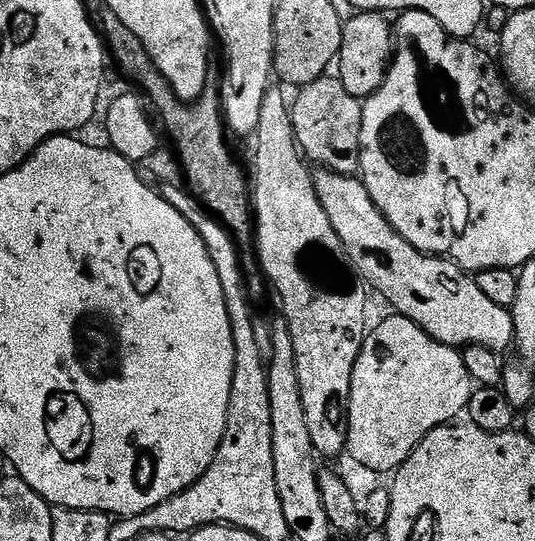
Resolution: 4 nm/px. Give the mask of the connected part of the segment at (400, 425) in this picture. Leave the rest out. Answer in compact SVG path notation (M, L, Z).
M391 314L388 320L381 321L376 328L374 325L368 331L363 349L353 366L351 397L347 403L346 455L351 455L361 467L371 472L391 474L402 469L414 455L415 447L434 428L450 425L466 413L472 391L473 381L466 370L466 364L452 345L435 340L409 317Z

